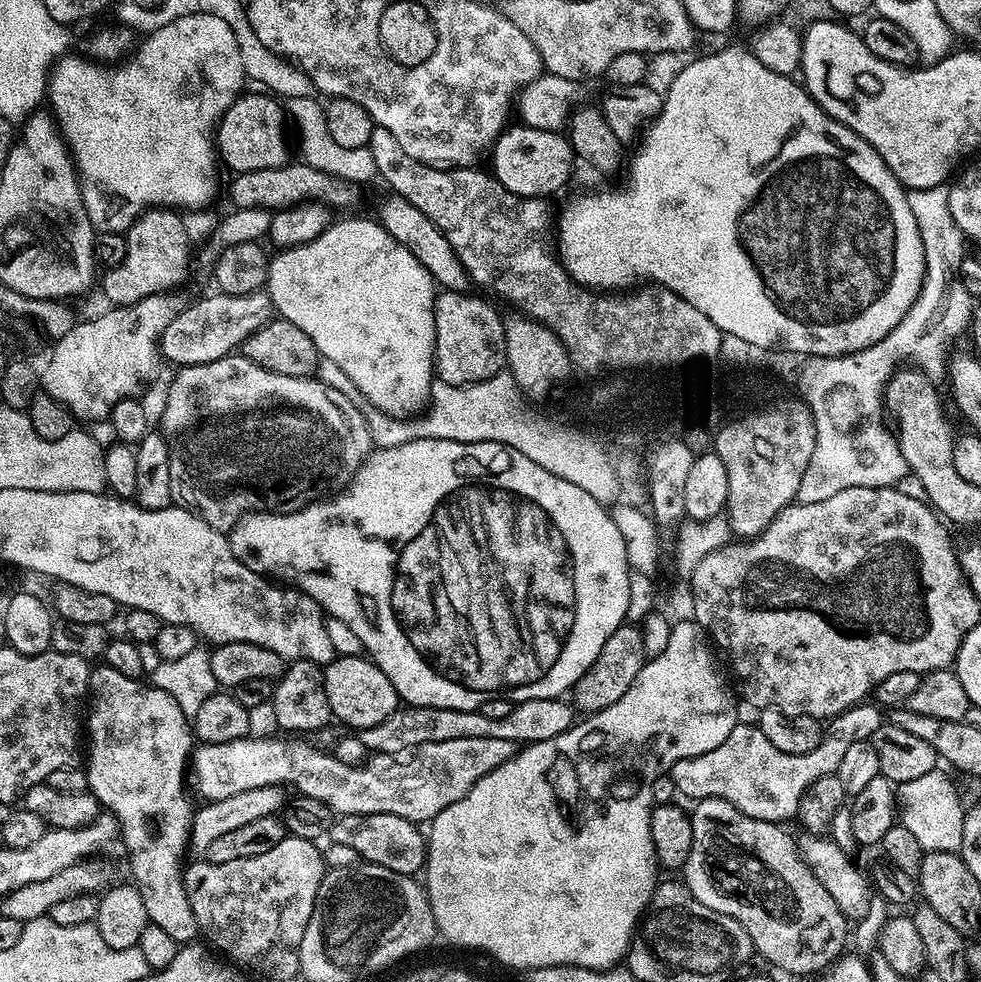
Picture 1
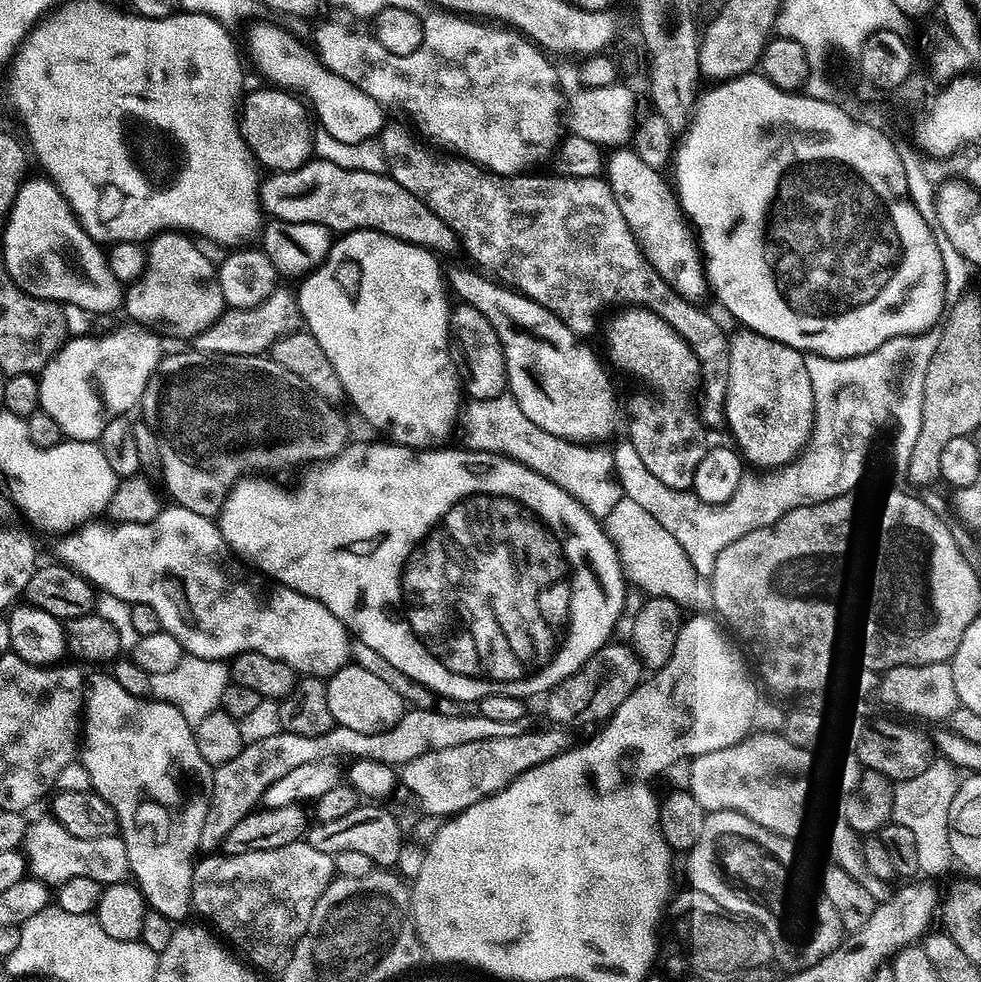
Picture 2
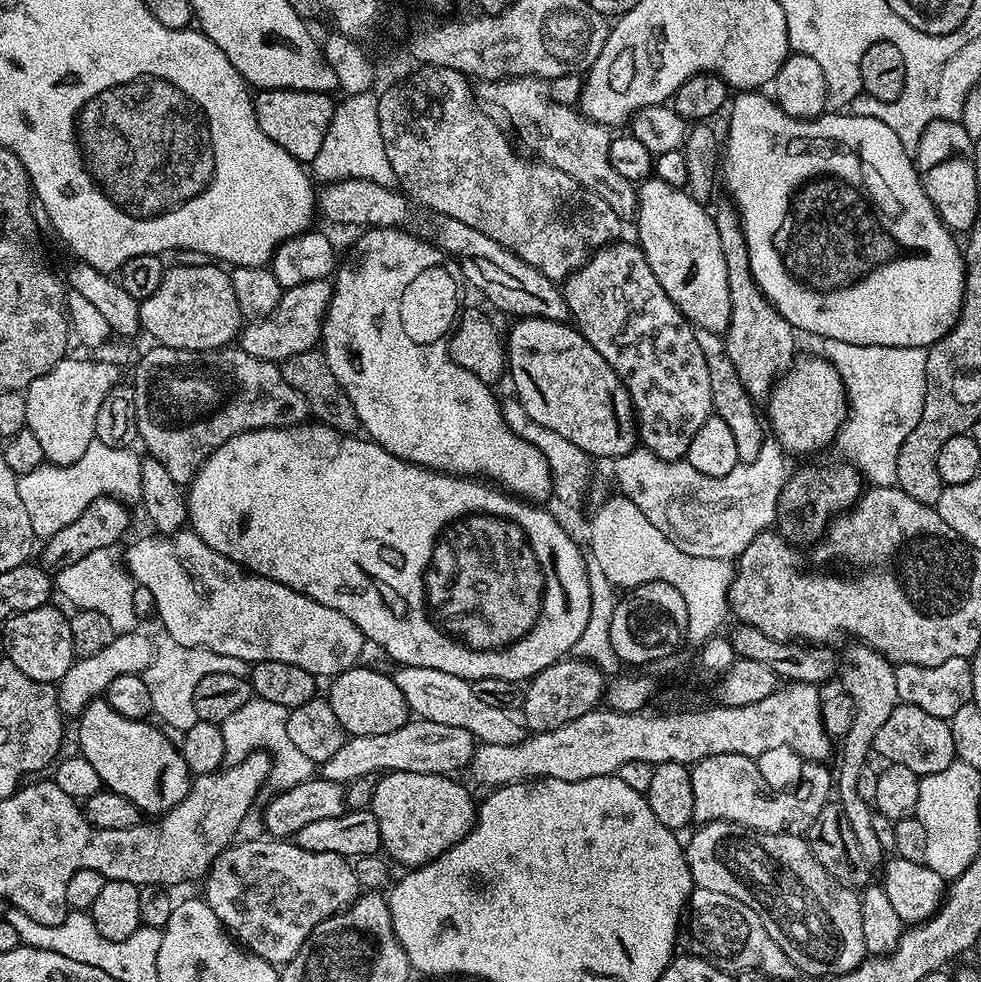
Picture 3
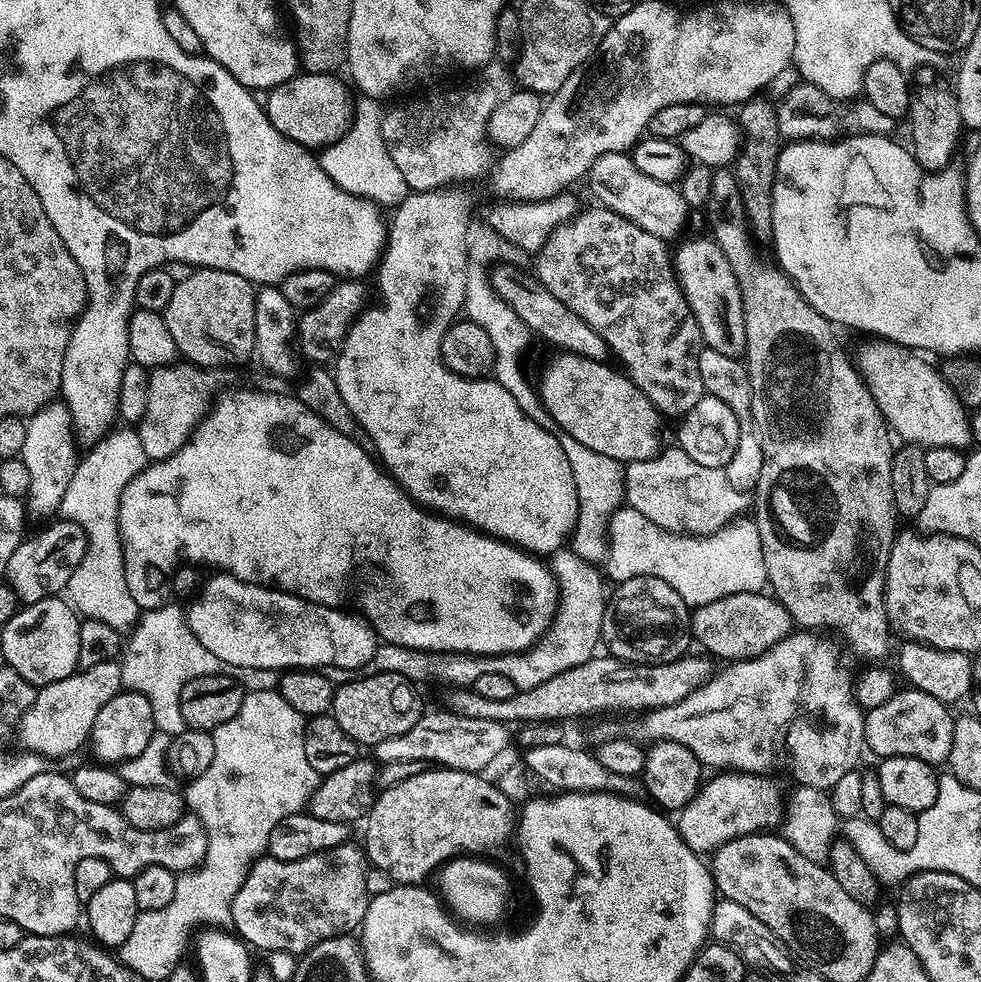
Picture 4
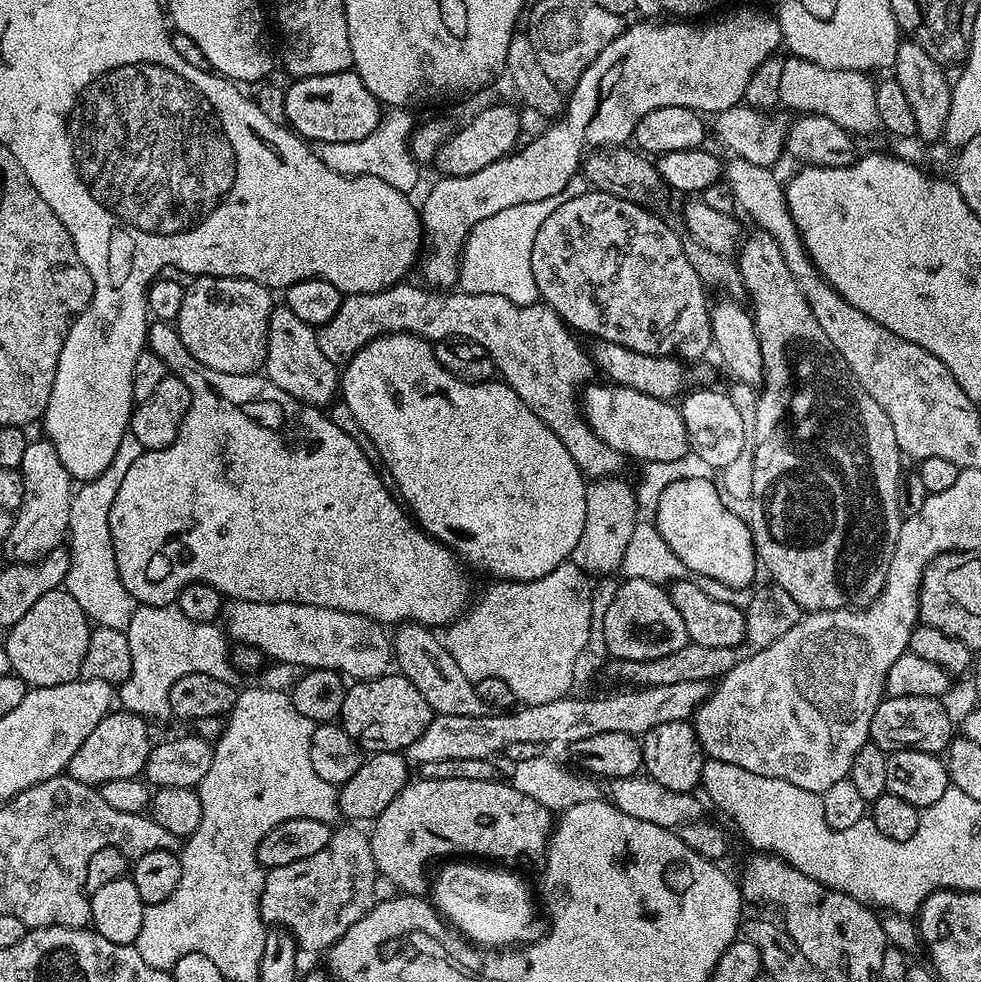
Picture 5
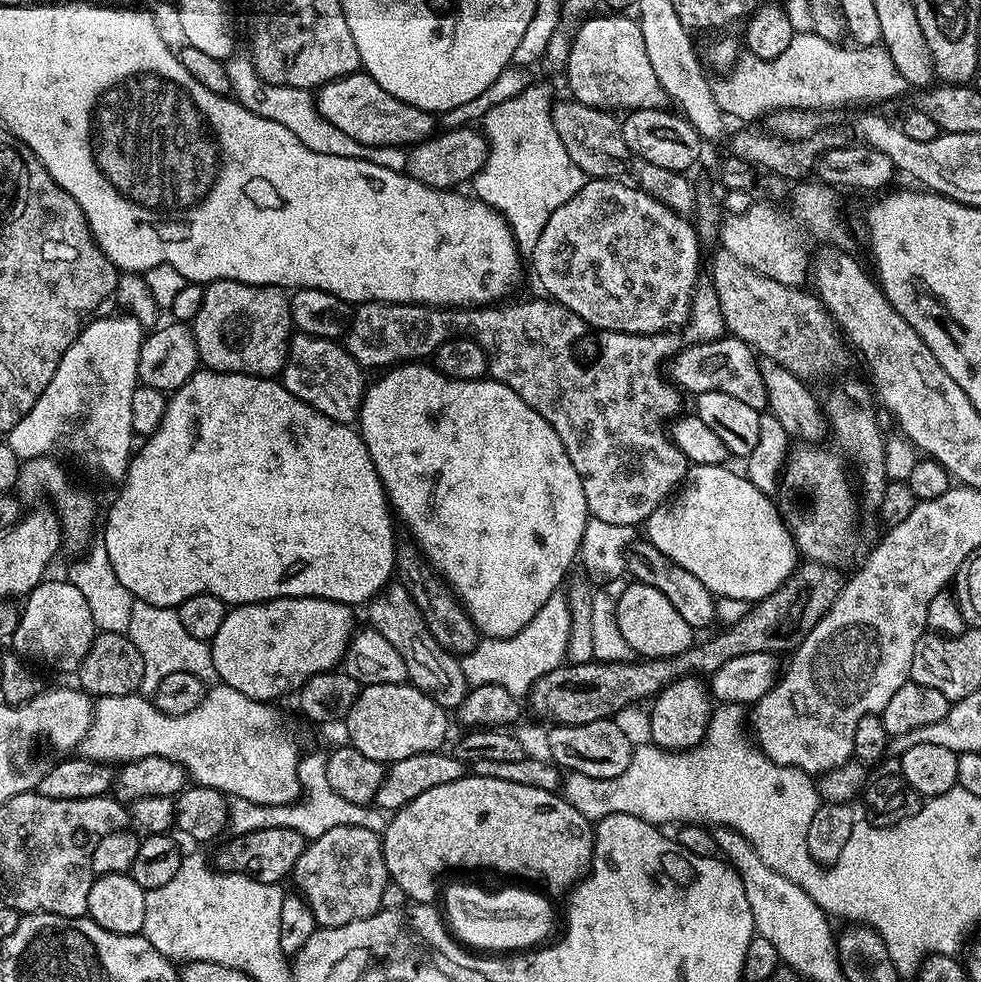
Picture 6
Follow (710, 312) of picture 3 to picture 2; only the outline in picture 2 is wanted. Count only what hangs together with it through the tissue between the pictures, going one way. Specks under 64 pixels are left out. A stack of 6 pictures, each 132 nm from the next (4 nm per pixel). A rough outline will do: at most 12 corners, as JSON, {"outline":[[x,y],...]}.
{"outline":[[628,146],[606,179],[644,256],[678,295],[710,292],[673,185]]}

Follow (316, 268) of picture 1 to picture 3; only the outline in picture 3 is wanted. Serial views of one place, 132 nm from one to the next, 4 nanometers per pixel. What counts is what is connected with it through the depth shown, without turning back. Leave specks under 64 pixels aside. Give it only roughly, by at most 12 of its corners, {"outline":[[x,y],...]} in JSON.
{"outline":[[399,228],[341,263],[322,351],[363,431],[553,495],[543,451],[448,355],[460,265]]}

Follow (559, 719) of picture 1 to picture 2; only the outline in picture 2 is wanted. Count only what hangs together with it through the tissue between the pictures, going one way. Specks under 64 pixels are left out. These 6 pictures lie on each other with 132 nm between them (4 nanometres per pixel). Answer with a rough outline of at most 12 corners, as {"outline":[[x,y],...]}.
{"outline":[[409,707],[382,734],[282,730],[215,765],[199,851],[282,774],[348,756],[403,766],[427,752],[514,738],[520,720]]}

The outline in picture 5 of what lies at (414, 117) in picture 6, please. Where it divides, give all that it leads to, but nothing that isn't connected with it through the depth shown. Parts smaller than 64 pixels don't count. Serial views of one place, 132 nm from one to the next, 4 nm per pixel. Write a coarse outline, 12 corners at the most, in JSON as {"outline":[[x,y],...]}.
{"outline":[[355,70],[296,78],[287,127],[308,142],[358,142],[382,105]]}

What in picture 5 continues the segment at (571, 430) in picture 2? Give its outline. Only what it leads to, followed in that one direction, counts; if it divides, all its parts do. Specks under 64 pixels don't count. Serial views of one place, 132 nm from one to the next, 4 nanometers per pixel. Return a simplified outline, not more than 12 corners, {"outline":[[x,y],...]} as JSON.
{"outline":[[608,382],[583,389],[584,421],[644,464],[690,451],[675,403]]}

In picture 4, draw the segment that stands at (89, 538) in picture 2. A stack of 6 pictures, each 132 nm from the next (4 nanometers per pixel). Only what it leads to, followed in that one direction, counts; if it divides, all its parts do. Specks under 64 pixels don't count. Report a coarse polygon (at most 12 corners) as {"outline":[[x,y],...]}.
{"outline":[[212,574],[188,625],[229,669],[358,668],[359,614]]}

